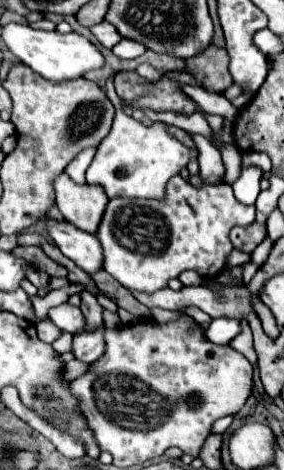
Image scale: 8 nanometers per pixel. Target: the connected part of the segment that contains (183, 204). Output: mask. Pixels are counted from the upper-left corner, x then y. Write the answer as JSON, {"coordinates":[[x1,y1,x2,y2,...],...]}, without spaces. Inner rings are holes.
{"coordinates":[[175,175,167,183,167,193,161,199,131,199,117,197,111,199,105,207,103,219,95,237,103,247,103,269,115,277,123,287,153,293,167,287,169,279,179,277,185,269,195,269,201,277,211,279,225,269,225,257,233,251,233,243,229,241,229,231,237,225,249,225,255,221,255,205,243,205,235,199,229,183,203,183,201,187,193,187,183,177]]}

